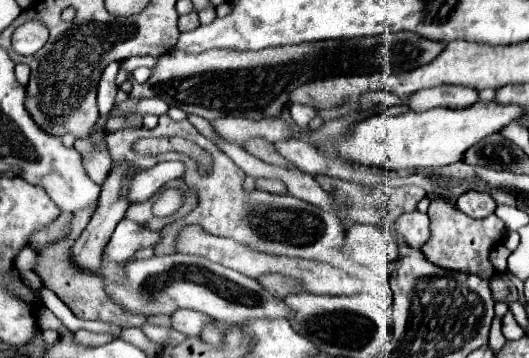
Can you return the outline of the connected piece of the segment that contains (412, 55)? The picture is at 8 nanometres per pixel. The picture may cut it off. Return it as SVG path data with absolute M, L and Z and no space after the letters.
M394 32L382 34L376 38L352 38L352 40L324 40L324 42L308 42L296 46L276 46L276 48L262 48L262 50L206 50L202 54L184 54L180 50L166 52L160 56L158 66L154 68L150 80L146 84L134 84L132 96L136 98L160 98L168 106L182 106L186 114L196 114L206 120L236 116L248 120L262 120L272 118L282 112L288 104L288 96L294 88L308 80L326 78L326 76L340 76L340 74L374 74L374 72L410 72L412 68L420 68L430 64L442 50L446 42L428 40L424 36L416 36L412 32Z

